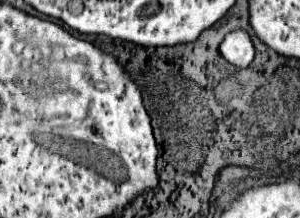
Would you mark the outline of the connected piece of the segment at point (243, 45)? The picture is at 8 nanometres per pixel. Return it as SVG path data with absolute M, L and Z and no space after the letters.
M233 31L223 39L221 55L235 67L249 67L255 55L255 47L245 31Z

